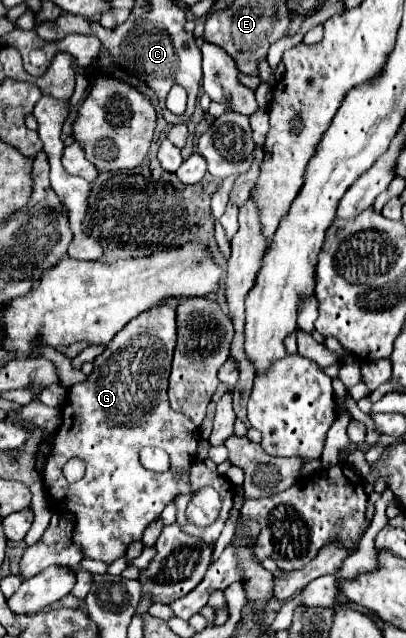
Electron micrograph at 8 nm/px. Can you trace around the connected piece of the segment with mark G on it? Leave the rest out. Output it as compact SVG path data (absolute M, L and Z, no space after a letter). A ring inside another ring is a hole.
M159 306L159 308L153 308L153 310L147 310L147 312L141 312L139 316L135 316L121 332L115 334L115 338L107 344L107 348L103 350L103 354L99 354L95 360L93 360L93 372L87 376L85 382L79 382L75 386L69 388L69 394L67 394L67 400L65 404L61 406L61 426L57 428L57 432L53 434L51 438L51 448L49 448L49 454L43 462L43 484L45 488L49 490L51 494L51 502L53 502L53 510L55 512L69 512L75 520L75 530L73 530L73 542L77 544L77 548L81 550L83 558L91 558L91 560L103 560L107 564L115 562L117 558L123 558L125 556L125 550L131 542L135 540L141 540L143 536L143 530L161 516L163 508L177 496L177 494L191 494L191 484L189 484L189 468L193 466L195 458L197 458L197 446L199 446L199 428L181 412L175 412L171 406L169 406L169 398L167 398L167 386L169 386L169 372L171 372L171 358L173 358L173 348L175 348L175 338L177 338L177 330L175 330L175 308L173 306ZM143 446L159 446L163 448L169 458L171 458L171 468L167 472L151 472L151 470L145 470L139 462L139 450ZM71 458L79 458L85 462L85 476L79 480L79 482L69 482L65 476L63 476L63 466L71 460Z

